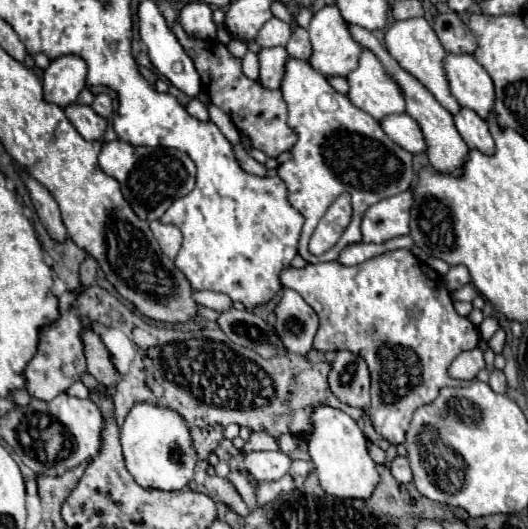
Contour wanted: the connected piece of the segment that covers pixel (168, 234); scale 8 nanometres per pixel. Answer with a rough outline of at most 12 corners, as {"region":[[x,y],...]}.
{"region":[[150,221],[162,251],[174,259],[182,247],[176,225]]}

